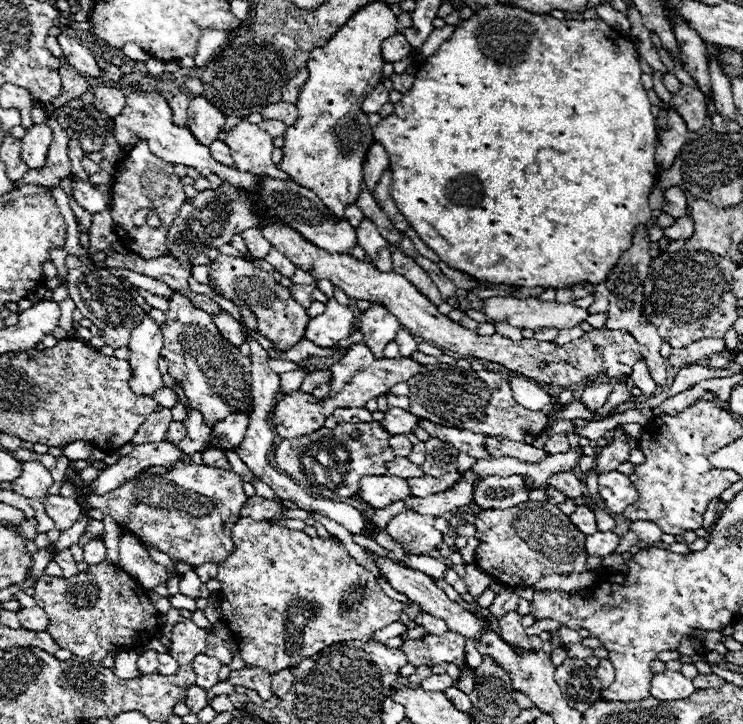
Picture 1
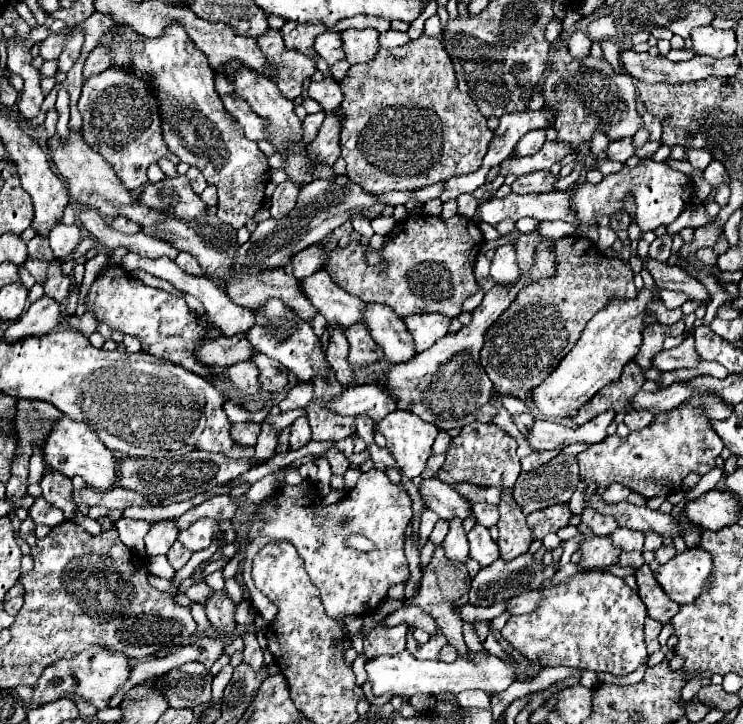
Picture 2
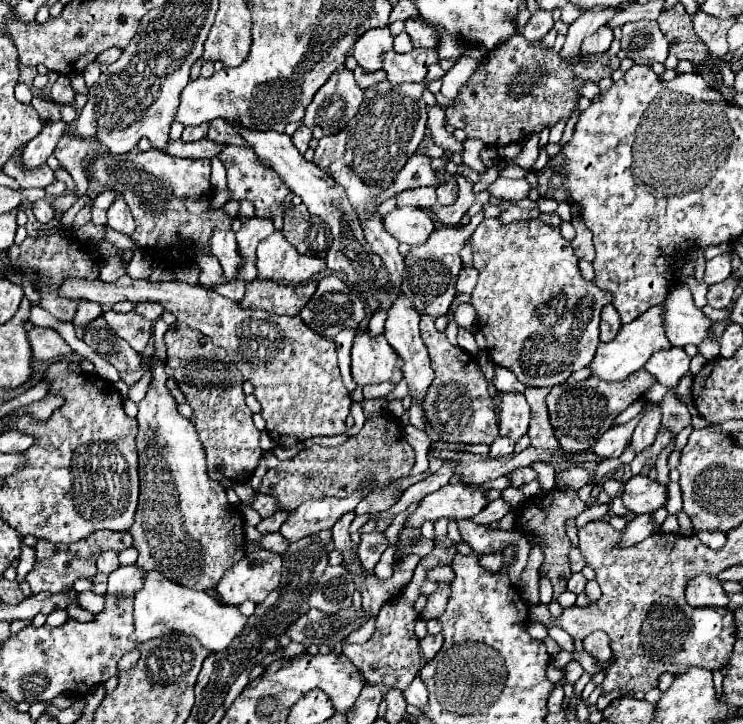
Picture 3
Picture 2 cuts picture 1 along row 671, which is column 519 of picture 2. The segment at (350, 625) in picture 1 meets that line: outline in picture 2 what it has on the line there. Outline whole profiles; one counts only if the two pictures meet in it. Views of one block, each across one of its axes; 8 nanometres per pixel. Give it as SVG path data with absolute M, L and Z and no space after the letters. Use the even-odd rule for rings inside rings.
M498 246L494 260L490 266L490 276L498 284L512 284L518 282L522 272L516 260L516 248L514 246Z

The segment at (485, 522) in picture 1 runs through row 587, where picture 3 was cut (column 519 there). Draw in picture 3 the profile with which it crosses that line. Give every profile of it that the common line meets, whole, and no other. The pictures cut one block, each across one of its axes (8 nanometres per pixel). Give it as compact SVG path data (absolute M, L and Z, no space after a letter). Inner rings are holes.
M574 466L568 470L556 470L556 484L550 492L528 498L522 502L522 508L518 512L518 528L526 534L526 536L534 536L540 538L542 542L538 544L544 550L544 562L540 566L540 574L548 576L548 580L552 582L554 595L551 603L548 605L549 610L554 618L558 618L562 614L562 606L558 604L558 596L566 590L566 582L570 578L570 562L568 562L568 538L566 538L566 520L576 518L580 512L584 512L588 506L580 500L578 490L590 482L590 472L582 466Z

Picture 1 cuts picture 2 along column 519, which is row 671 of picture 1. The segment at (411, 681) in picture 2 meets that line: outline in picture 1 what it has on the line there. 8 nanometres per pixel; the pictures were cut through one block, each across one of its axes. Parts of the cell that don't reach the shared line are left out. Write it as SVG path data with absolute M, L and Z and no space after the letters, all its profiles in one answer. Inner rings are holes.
M670 670L654 674L650 684L650 696L658 700L684 700L694 690L696 686L692 684L690 678L686 678L682 672L670 672Z

